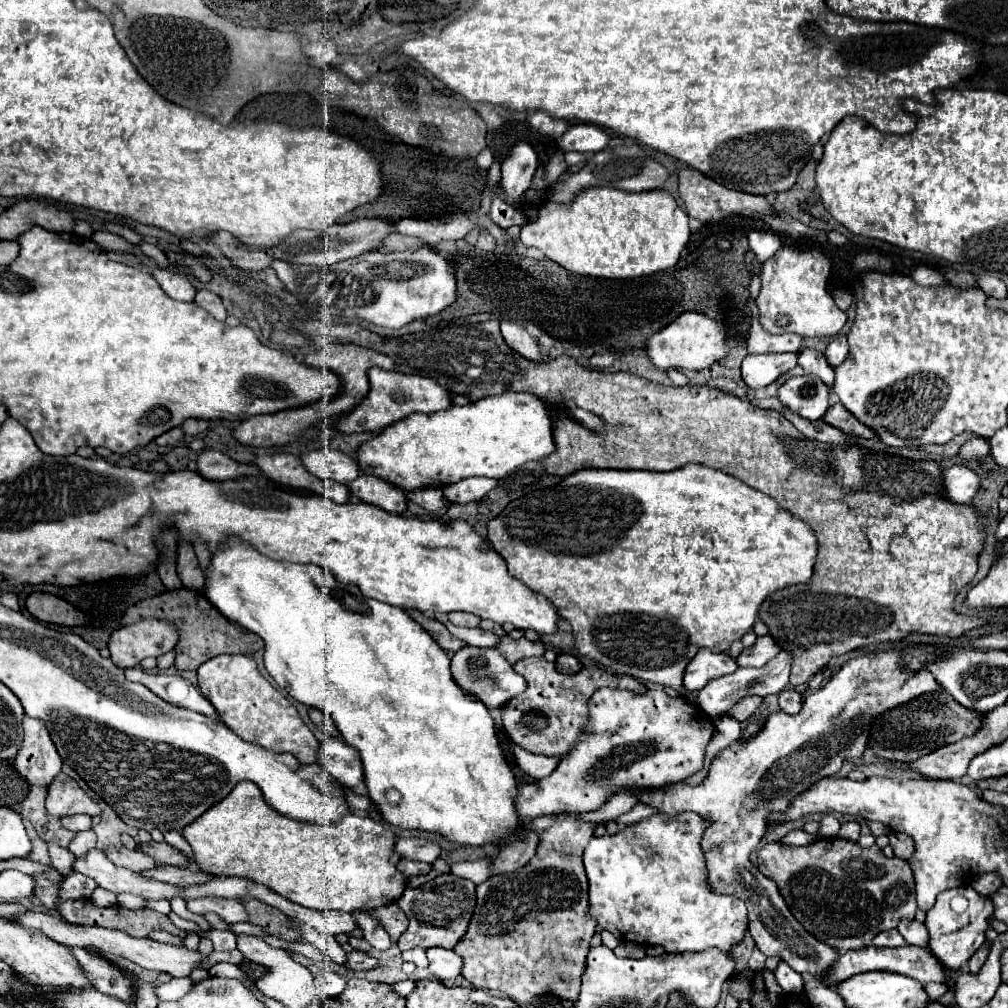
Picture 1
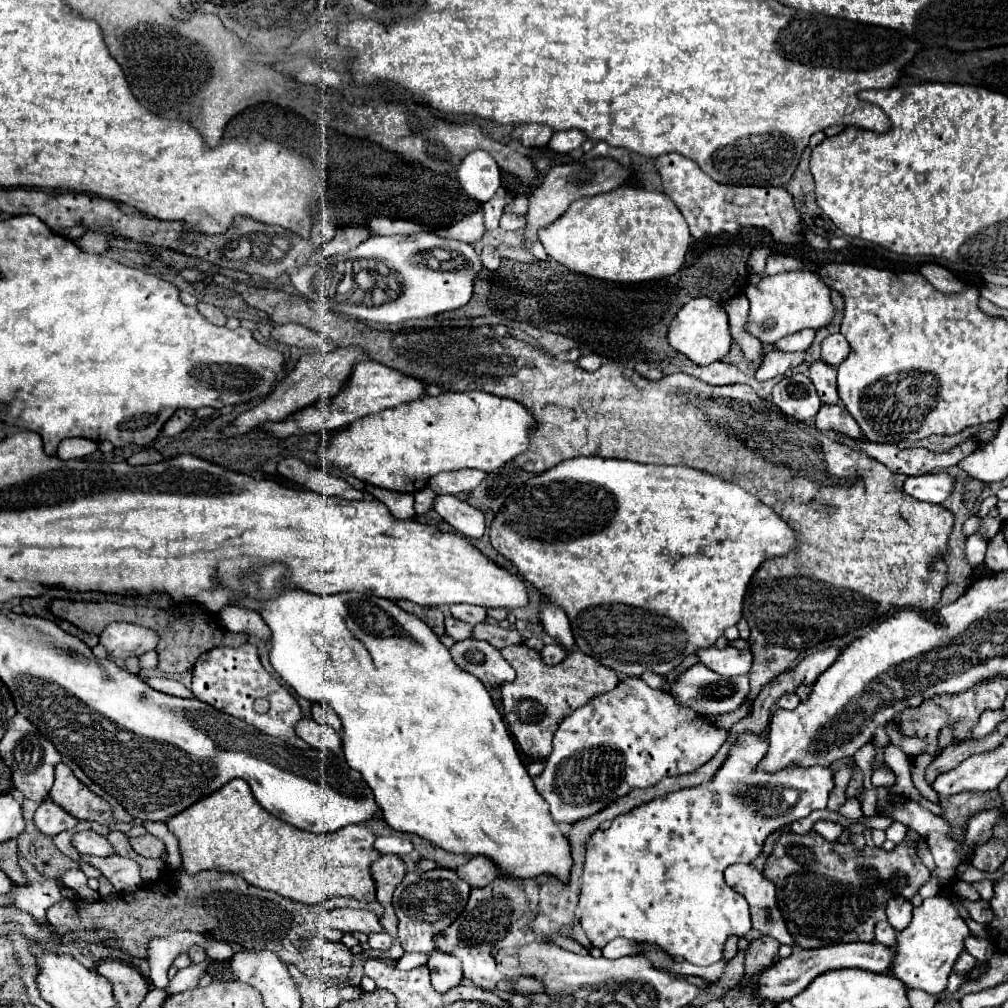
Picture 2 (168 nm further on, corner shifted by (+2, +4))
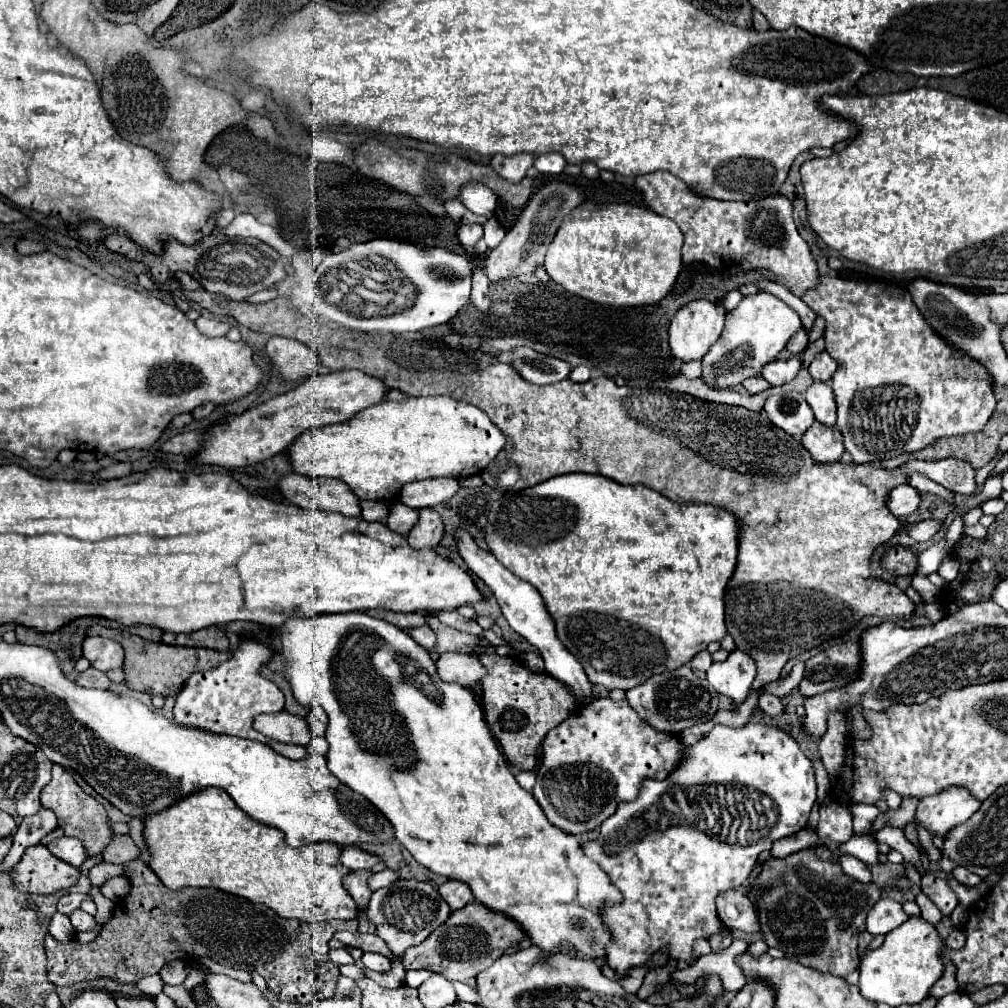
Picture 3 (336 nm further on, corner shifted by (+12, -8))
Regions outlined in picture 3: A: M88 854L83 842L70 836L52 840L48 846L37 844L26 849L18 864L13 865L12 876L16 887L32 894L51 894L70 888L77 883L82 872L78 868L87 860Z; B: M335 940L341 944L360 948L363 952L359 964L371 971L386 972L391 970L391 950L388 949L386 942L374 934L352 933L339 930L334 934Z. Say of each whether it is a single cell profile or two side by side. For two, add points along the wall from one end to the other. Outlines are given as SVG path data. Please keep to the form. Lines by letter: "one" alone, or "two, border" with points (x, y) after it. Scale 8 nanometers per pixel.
A: two, border (47, 846), (47, 849), (56, 857), (67, 861), (77, 868)
B: two, border (364, 952), (373, 951), (389, 957)

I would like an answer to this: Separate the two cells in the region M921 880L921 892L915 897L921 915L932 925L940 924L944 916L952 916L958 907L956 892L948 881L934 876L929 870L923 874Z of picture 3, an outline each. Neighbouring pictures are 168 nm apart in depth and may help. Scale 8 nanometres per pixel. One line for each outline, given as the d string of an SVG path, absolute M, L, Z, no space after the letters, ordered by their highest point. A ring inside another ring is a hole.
M929 870L923 874L921 880L923 894L928 896L928 899L938 907L944 916L952 916L956 907L958 907L959 900L948 881L934 876Z
M918 892L918 895L915 897L915 901L918 903L918 907L920 907L921 915L925 917L925 920L930 922L932 925L940 924L942 922L942 918L944 918L944 914L940 912L938 907L928 899L928 896L923 894L923 892Z

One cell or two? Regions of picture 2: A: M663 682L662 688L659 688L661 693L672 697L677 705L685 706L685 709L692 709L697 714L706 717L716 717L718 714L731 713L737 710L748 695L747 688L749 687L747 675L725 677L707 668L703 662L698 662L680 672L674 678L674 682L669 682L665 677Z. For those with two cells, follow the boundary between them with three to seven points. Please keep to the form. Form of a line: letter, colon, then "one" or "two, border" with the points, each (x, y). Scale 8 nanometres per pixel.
A: one

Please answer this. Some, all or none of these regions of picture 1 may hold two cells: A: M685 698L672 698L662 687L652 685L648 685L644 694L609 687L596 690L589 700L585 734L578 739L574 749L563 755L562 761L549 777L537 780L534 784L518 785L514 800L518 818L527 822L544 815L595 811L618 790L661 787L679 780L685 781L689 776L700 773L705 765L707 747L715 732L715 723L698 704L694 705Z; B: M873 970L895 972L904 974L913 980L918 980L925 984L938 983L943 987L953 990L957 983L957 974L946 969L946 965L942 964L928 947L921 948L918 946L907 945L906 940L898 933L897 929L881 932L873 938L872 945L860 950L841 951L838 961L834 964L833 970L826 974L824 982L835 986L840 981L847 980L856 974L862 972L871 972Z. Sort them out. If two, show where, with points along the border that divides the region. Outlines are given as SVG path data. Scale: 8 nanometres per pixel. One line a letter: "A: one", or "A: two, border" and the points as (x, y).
A: one
B: two, border (872, 945), (882, 947), (906, 945)

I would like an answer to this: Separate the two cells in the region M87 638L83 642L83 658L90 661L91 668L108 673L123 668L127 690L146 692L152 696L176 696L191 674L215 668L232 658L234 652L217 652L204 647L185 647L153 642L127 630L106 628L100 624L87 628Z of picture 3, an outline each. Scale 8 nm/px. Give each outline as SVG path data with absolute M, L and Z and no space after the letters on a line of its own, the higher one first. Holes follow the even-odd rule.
M100 624L87 628L87 637L101 636L116 640L124 649L125 659L123 669L125 673L125 684L127 690L146 692L152 696L161 695L176 696L184 683L188 681L191 674L202 670L215 668L222 662L232 658L234 652L217 652L204 647L185 647L165 644L162 641L153 642L134 634L127 630L115 630L106 628Z
M94 636L84 640L83 658L90 661L91 668L108 673L113 669L123 668L125 653L116 640Z

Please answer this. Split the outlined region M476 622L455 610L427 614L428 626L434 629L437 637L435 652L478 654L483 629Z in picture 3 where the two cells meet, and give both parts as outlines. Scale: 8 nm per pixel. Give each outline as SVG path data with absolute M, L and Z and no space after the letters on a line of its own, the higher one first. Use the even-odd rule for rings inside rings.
M439 611L434 615L438 617L438 620L442 622L442 624L459 630L459 632L473 634L480 637L483 635L483 629L478 623L476 623L477 621L475 619L469 620L468 618L464 618L464 616L461 616L458 611Z
M427 614L427 623L434 629L437 637L435 652L444 654L447 652L459 652L461 654L478 654L480 636L459 632L450 626L442 624L434 614Z

